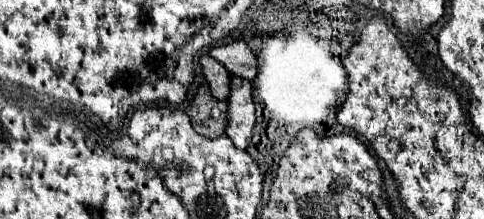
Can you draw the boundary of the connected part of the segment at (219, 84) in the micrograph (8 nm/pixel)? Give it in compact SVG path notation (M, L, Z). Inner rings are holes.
M204 55L202 57L202 69L204 69L204 77L210 85L212 95L218 99L228 99L228 95L230 95L230 73L222 67L222 63L218 63L210 55Z

